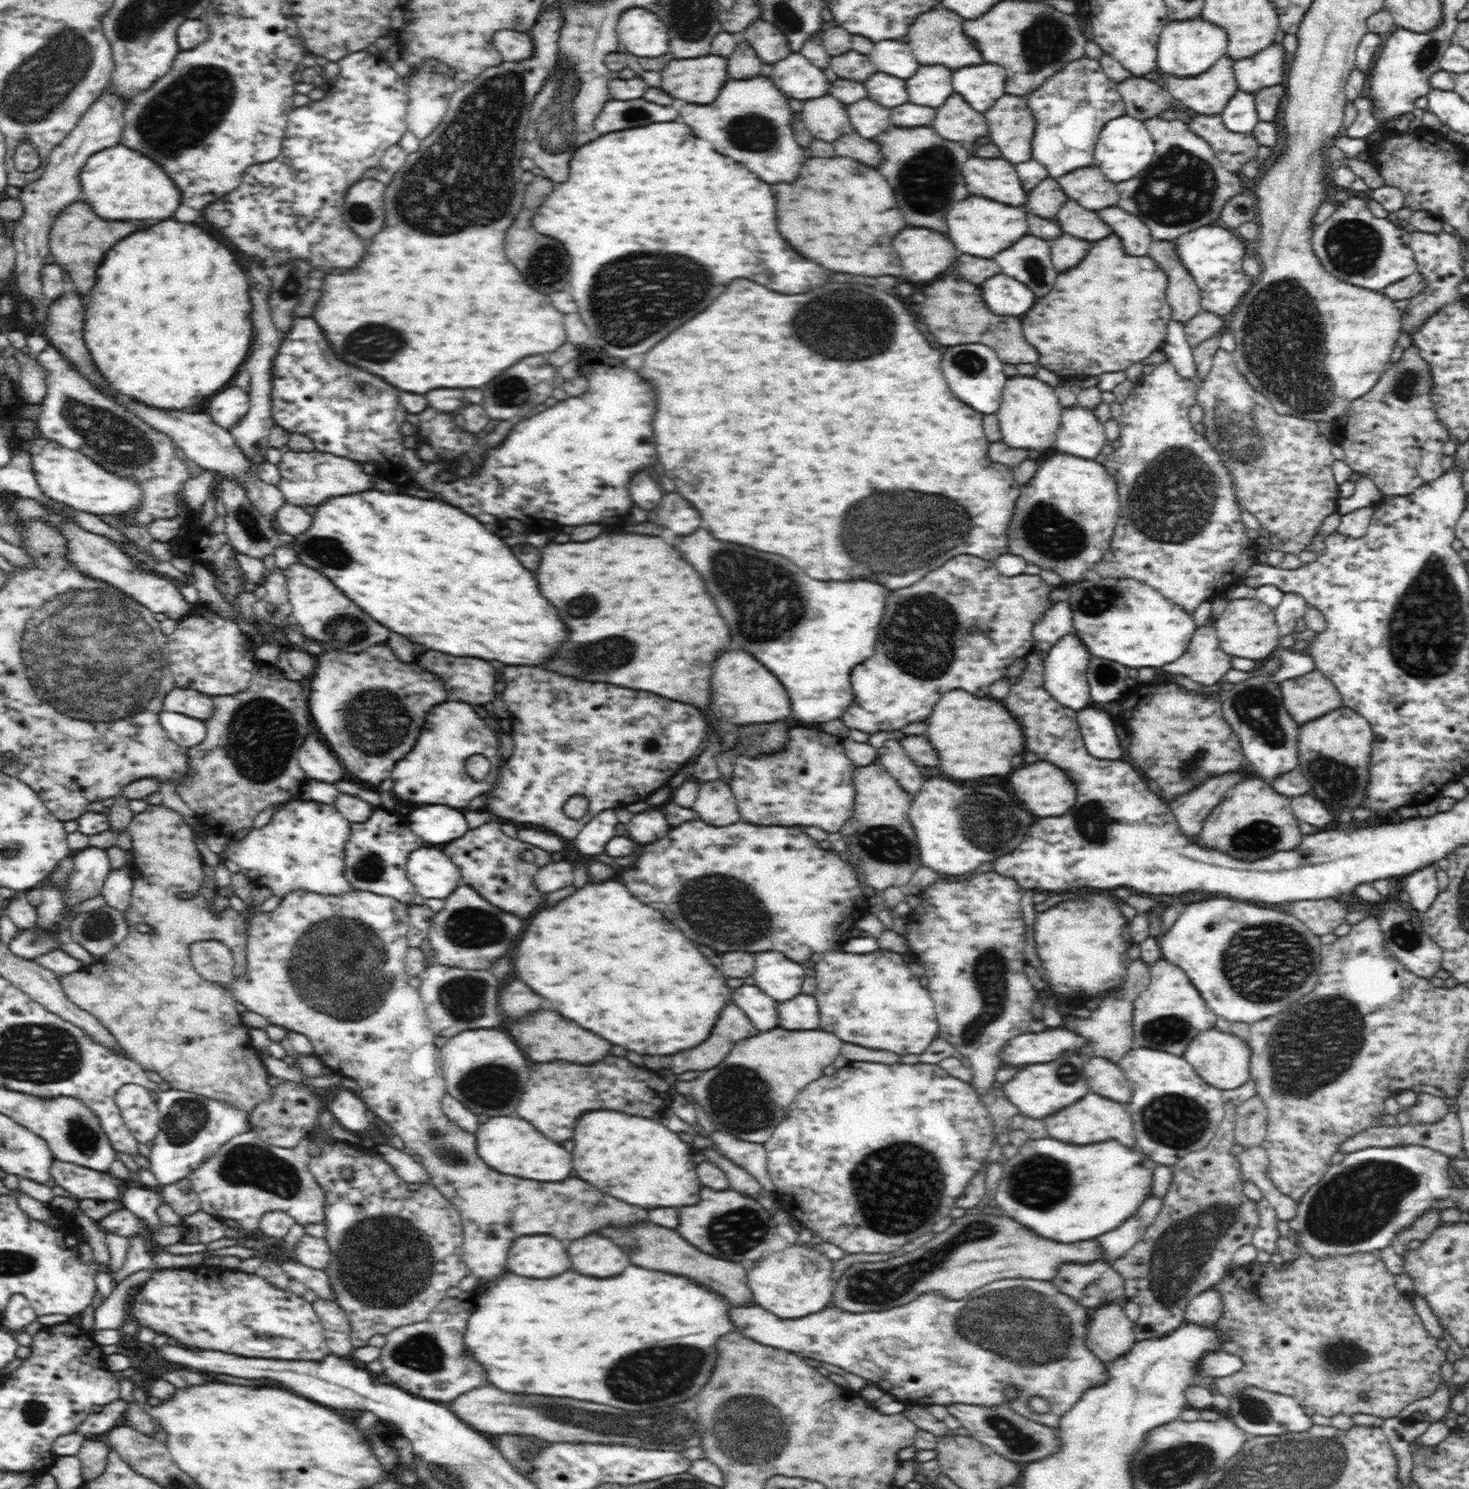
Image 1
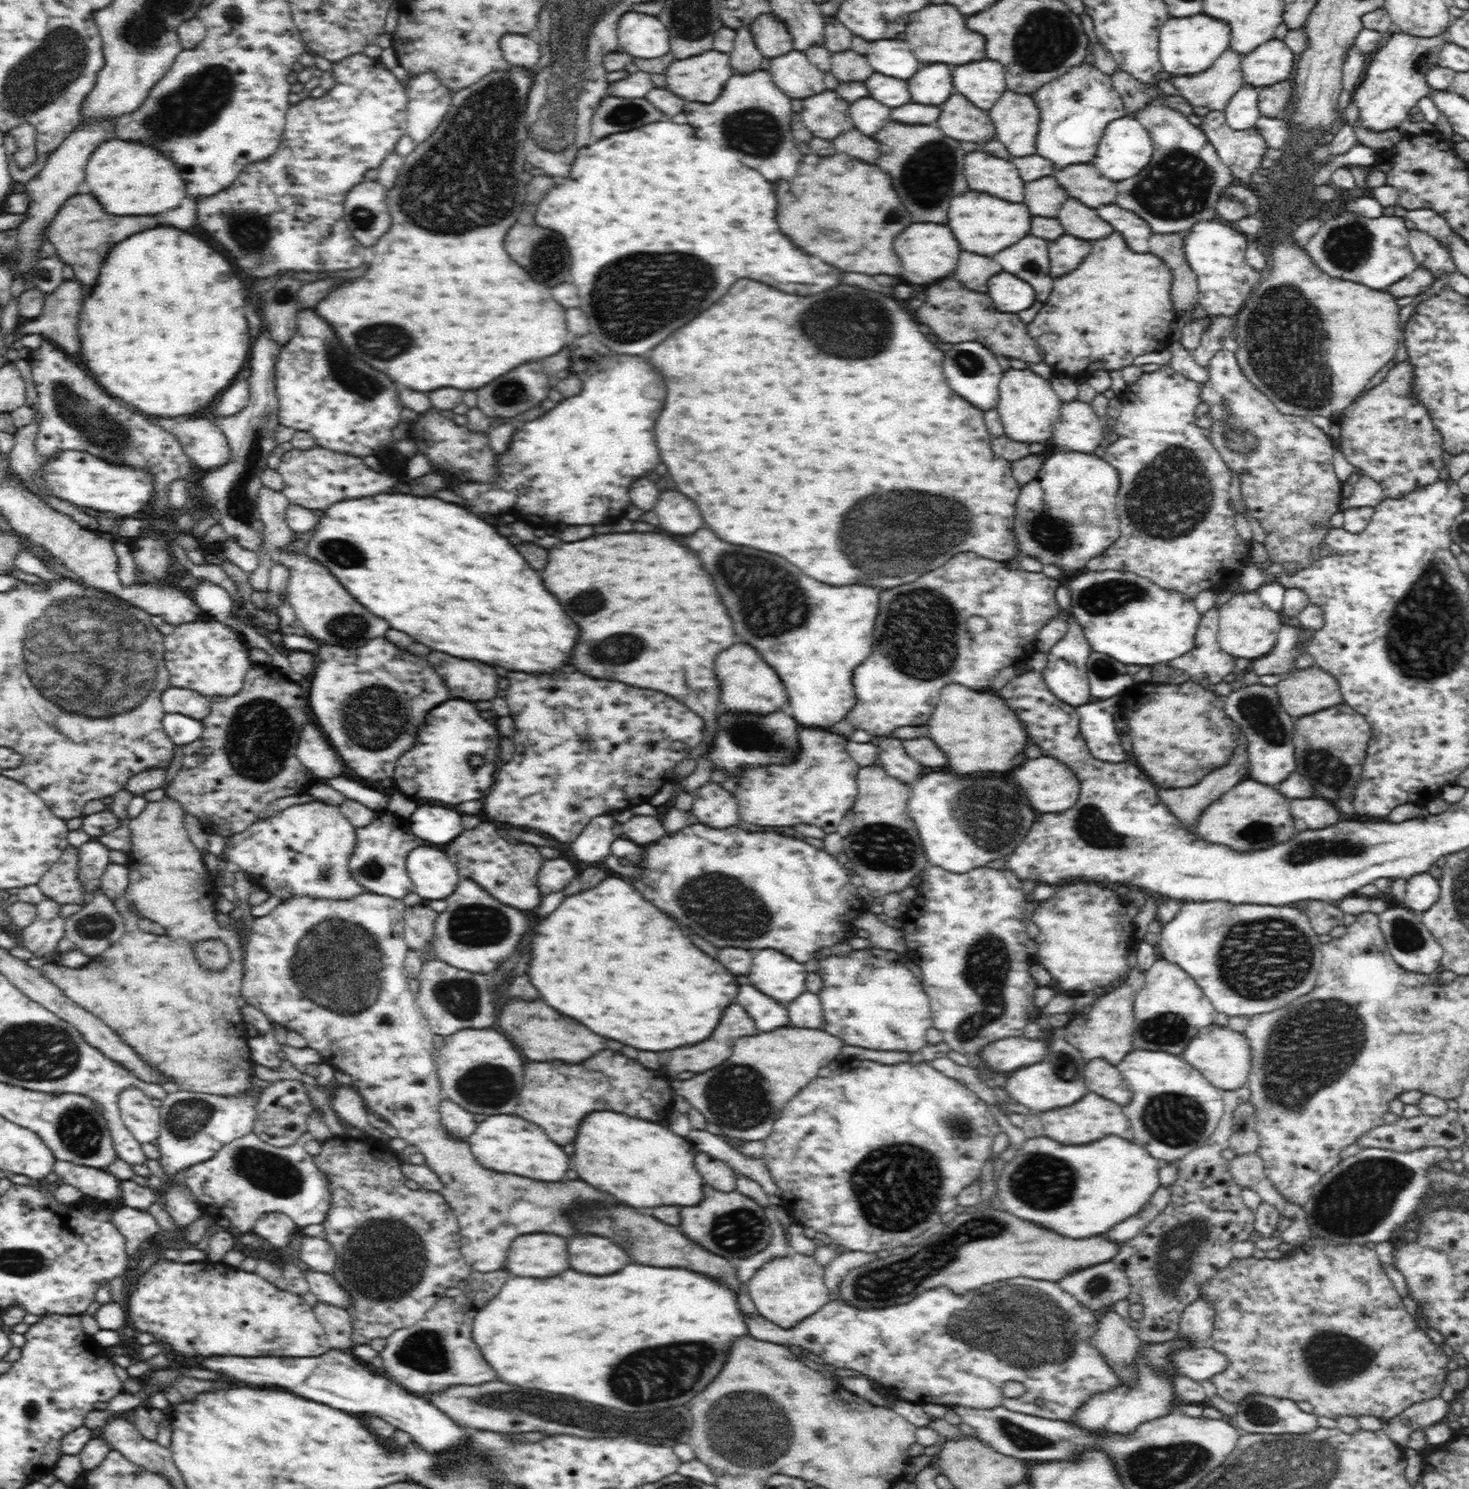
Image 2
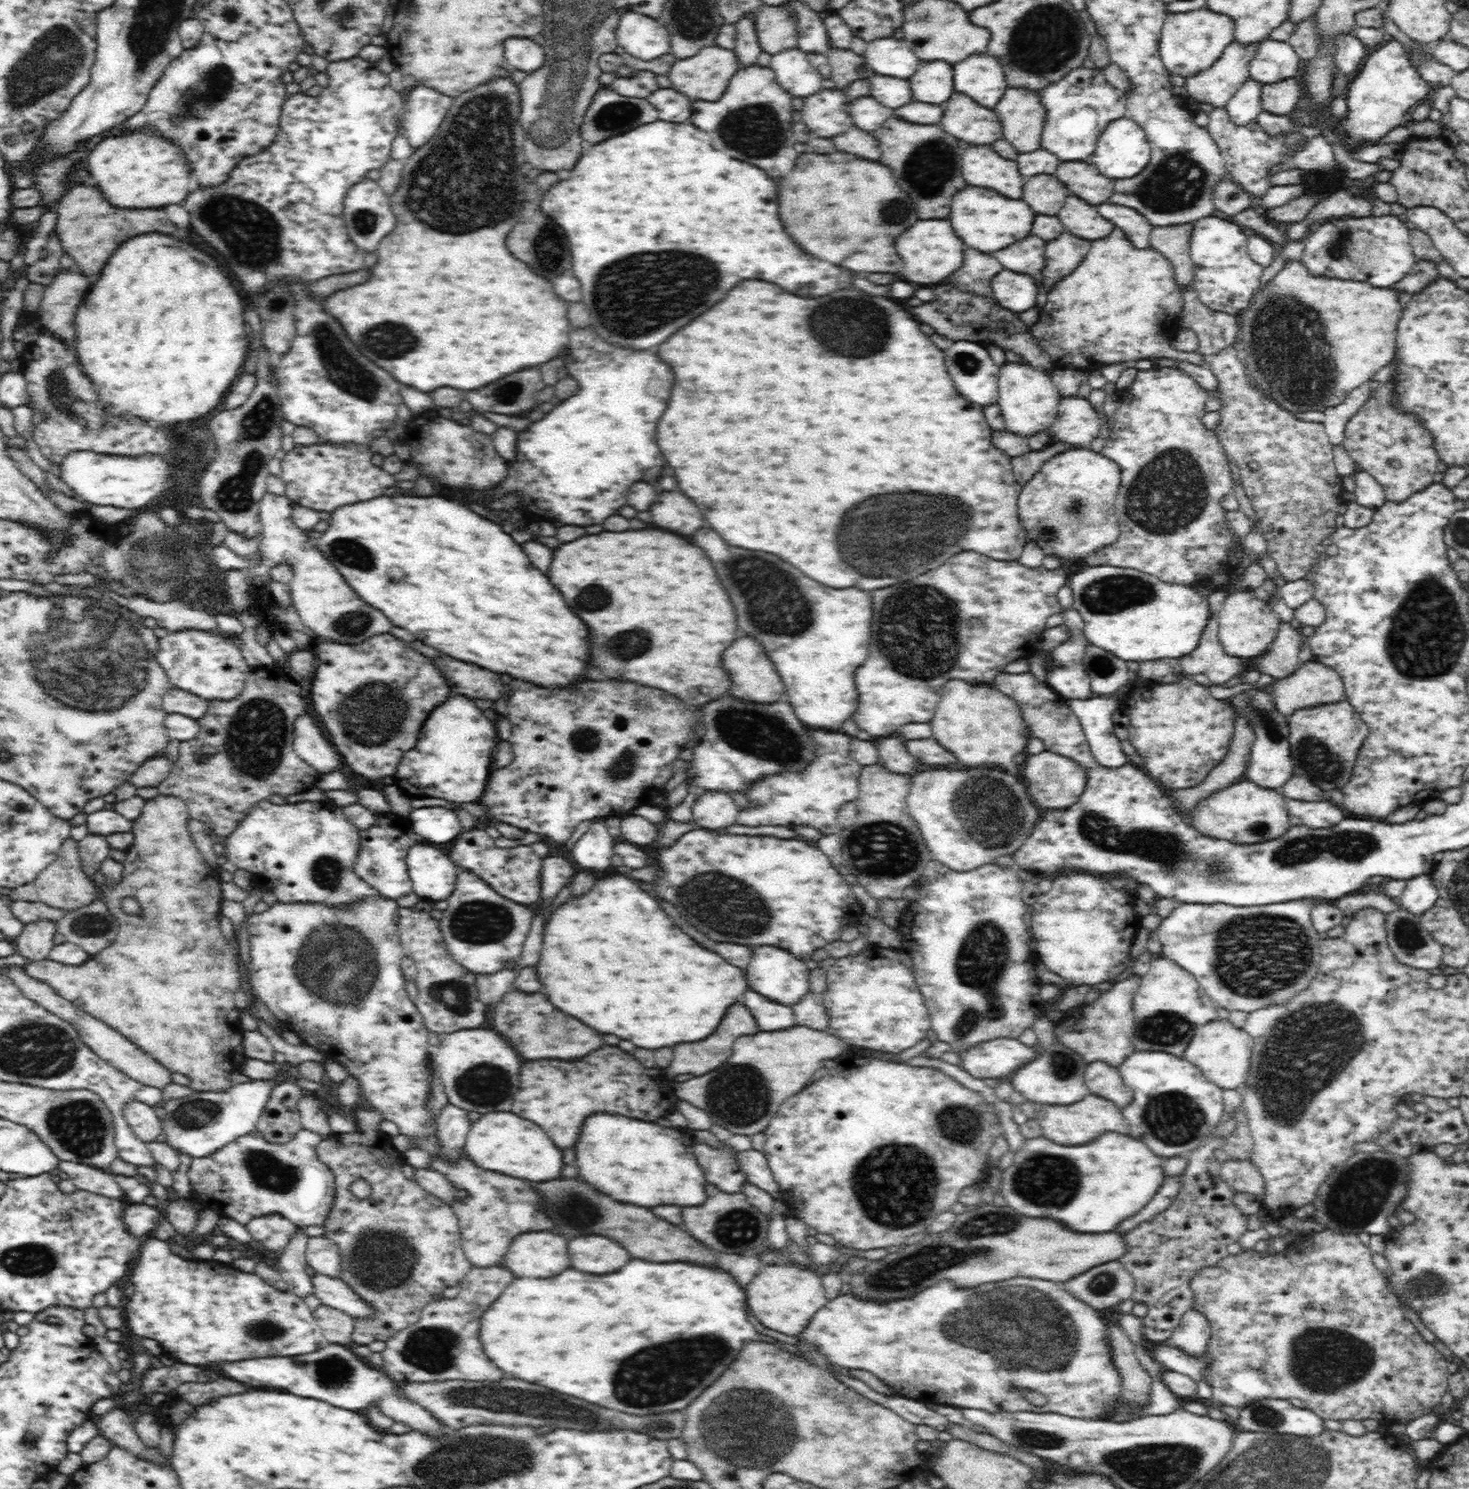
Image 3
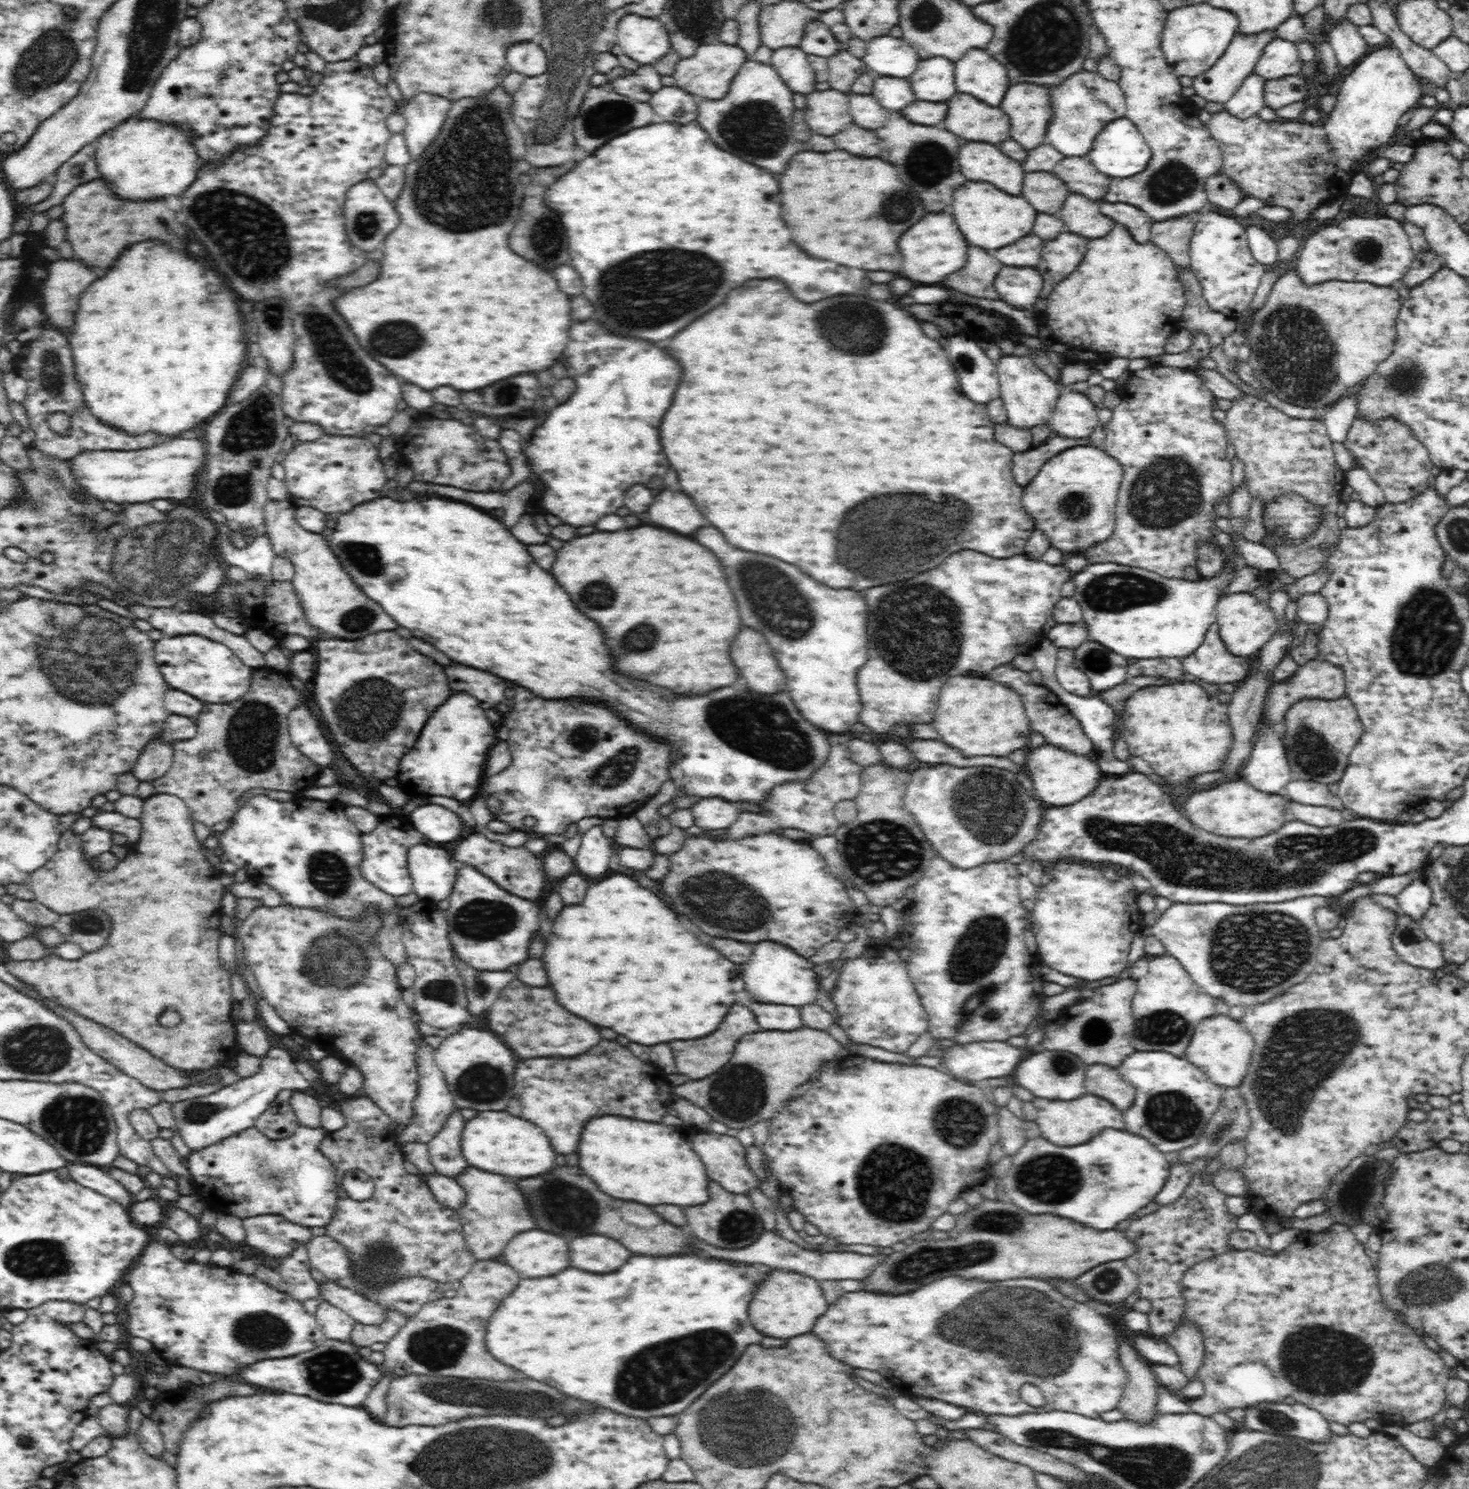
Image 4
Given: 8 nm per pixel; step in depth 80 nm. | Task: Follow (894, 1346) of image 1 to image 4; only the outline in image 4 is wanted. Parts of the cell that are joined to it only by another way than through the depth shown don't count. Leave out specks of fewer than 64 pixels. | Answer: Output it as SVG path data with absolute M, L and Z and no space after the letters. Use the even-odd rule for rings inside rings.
M948 1276L938 1282L930 1282L922 1286L918 1292L910 1292L900 1296L888 1294L873 1294L870 1291L856 1291L844 1293L833 1305L828 1305L827 1312L815 1322L810 1334L821 1340L826 1346L827 1354L832 1355L838 1362L844 1362L854 1368L866 1368L875 1370L882 1376L886 1376L892 1382L894 1388L900 1393L909 1396L922 1397L924 1399L942 1400L944 1403L955 1404L956 1407L964 1407L967 1410L982 1410L986 1414L1002 1414L1006 1416L1018 1416L1019 1413L1064 1411L1088 1418L1099 1418L1100 1414L1110 1412L1117 1408L1120 1402L1124 1384L1128 1382L1128 1373L1120 1361L1118 1353L1118 1341L1116 1330L1110 1326L1110 1322L1102 1317L1095 1310L1094 1306L1084 1304L1074 1300L1073 1297L1060 1294L1060 1290L1054 1290L1052 1284L1048 1284L1046 1279L1027 1279L1018 1277L1015 1279L997 1281L998 1284L962 1284L962 1280ZM1023 1384L1034 1384L1040 1388L1042 1394L1046 1394L1046 1404L1044 1406L1028 1406L1022 1402L1020 1397L1020 1386Z

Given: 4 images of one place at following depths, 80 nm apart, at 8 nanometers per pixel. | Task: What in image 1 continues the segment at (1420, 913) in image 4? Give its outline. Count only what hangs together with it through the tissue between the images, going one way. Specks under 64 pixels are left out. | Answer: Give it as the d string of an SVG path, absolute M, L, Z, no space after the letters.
M1428 864L1406 875L1404 889L1410 896L1408 907L1416 913L1428 910L1436 898L1441 897L1436 881L1436 864Z

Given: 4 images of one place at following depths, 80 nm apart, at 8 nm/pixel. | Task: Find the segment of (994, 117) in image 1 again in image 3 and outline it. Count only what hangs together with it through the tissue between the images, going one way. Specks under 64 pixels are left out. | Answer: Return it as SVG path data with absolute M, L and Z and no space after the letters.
M1008 88L998 102L996 112L1002 118L1004 138L1018 152L1034 152L1040 148L1046 109L1037 91Z

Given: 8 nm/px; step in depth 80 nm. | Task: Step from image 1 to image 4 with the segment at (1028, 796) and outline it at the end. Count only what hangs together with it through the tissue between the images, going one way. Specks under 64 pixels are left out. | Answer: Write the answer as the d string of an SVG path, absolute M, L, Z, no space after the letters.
M1044 743L1038 748L1030 748L1026 751L1025 770L1030 772L1033 788L1036 788L1036 796L1040 802L1046 802L1046 807L1065 807L1082 800L1097 784L1101 773L1094 756L1084 759L1084 756L1071 754L1070 751L1059 750L1058 747Z

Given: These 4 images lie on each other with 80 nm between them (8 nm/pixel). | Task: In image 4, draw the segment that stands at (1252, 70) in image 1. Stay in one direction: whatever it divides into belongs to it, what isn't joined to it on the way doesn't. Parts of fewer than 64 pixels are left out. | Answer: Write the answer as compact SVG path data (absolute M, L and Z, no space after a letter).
M1276 37L1263 48L1253 72L1259 78L1272 80L1301 74L1304 68L1296 43Z

